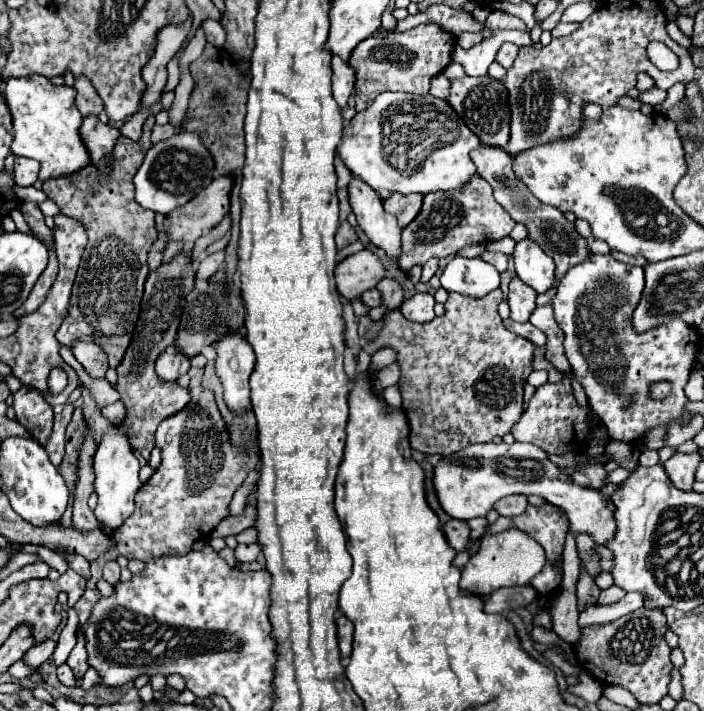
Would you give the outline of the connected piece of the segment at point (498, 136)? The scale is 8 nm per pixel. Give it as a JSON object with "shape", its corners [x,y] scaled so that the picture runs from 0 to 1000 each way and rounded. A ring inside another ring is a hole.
{"shape":[[[696,105],[659,108],[651,114],[642,114],[636,145],[645,150],[645,156],[651,156],[656,170],[668,179],[673,190],[682,193],[685,201],[707,204],[707,207],[722,204],[724,198],[724,142],[722,142],[722,125],[716,114],[699,111]]]}

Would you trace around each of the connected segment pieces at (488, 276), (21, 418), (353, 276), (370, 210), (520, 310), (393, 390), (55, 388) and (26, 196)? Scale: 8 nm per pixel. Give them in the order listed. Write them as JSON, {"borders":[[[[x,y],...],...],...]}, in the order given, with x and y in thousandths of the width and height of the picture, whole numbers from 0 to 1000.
{"borders":[[[[645,361],[628,381],[628,404],[662,418],[688,418],[710,404],[710,384],[685,361]]],[[[31,541],[20,553],[20,578],[23,592],[37,601],[43,615],[48,615],[57,626],[65,626],[74,609],[74,572],[65,567],[60,550]]],[[[514,350],[477,373],[477,401],[491,421],[500,421],[523,406],[531,406],[537,395],[545,392],[545,384],[540,361],[526,350]]],[[[500,246],[494,260],[494,280],[509,316],[523,331],[523,336],[531,345],[548,350],[548,356],[563,367],[568,359],[571,322],[565,319],[563,308],[545,297],[540,274],[531,271],[531,266],[523,263],[509,246]]],[[[736,390],[724,395],[724,409],[722,409],[722,426],[724,426],[724,446],[736,454],[747,454],[761,432],[761,418],[764,412],[753,406],[747,398],[741,398]]],[[[563,539],[563,541],[557,541],[557,544],[543,547],[543,558],[545,558],[554,570],[560,570],[560,572],[568,572],[568,570],[571,570],[571,564],[568,564],[568,544],[565,544],[565,539]]],[[[74,519],[68,527],[68,547],[71,553],[85,553],[97,541],[97,530],[91,519]]],[[[20,260],[17,269],[20,269],[20,274],[23,274],[28,283],[57,286],[57,283],[65,280],[65,274],[60,271],[60,266],[51,266],[51,263],[26,263],[26,260]]]]}

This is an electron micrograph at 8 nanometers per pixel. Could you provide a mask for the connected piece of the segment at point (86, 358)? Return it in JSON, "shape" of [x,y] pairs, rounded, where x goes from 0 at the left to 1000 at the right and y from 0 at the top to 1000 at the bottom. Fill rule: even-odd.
{"shape":[[[105,482],[102,496],[131,530],[148,530],[153,511],[151,511],[151,499],[142,494],[136,482]]]}

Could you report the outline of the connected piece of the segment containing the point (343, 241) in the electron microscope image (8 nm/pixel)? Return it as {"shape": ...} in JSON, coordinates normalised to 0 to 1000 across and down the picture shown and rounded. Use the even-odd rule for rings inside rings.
{"shape":[[[494,311],[483,314],[483,319],[480,319],[480,325],[477,325],[477,347],[480,347],[480,350],[486,350],[486,347],[491,347],[491,345],[503,342],[503,339],[509,339],[506,322],[503,322]]]}

